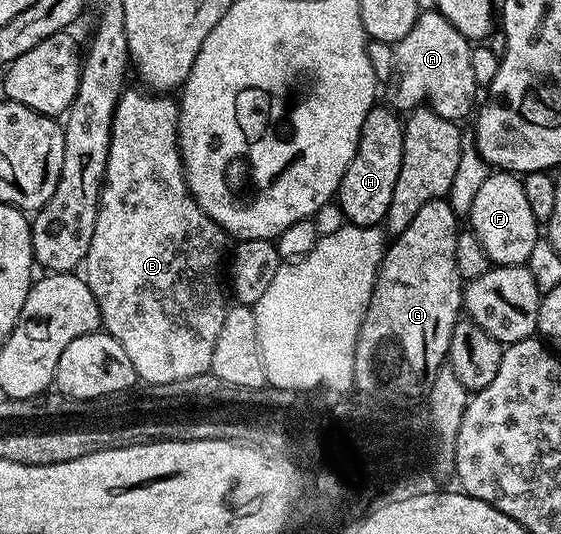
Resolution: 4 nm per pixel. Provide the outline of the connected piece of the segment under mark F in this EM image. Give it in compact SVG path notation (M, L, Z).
M511 172L488 173L485 184L473 196L469 228L481 240L488 259L497 266L522 266L530 260L533 246L541 239L541 226L536 222L522 181Z

